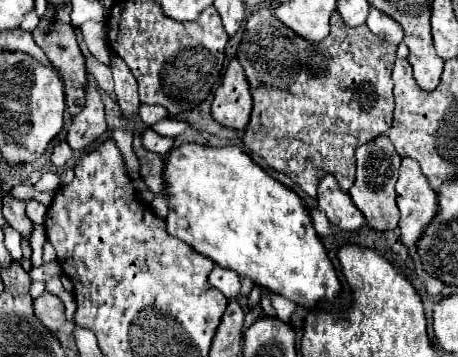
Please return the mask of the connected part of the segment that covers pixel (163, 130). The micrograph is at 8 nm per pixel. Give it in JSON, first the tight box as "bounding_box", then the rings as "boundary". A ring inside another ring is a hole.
{"bounding_box":[153,118,189,138],"boundary":[[[165,118],[165,120],[159,120],[157,124],[153,124],[153,130],[159,134],[159,136],[165,136],[165,138],[177,138],[179,134],[183,134],[189,126],[185,122],[177,122],[173,118]]]}

